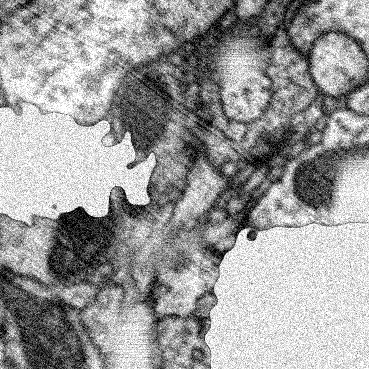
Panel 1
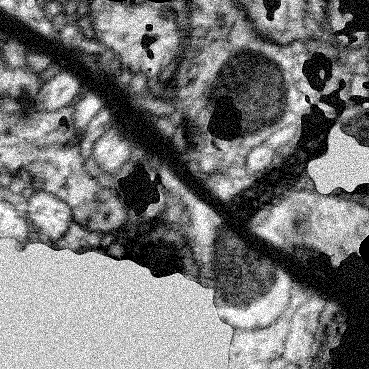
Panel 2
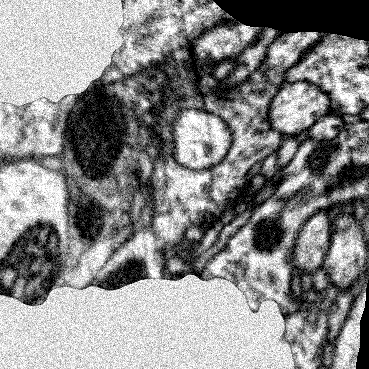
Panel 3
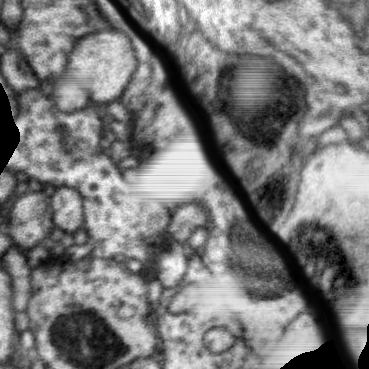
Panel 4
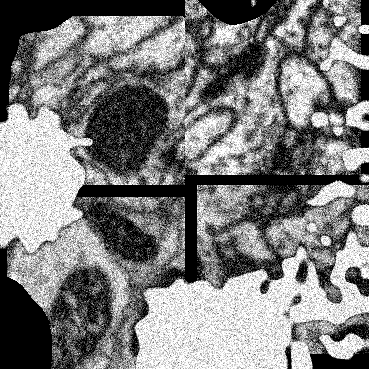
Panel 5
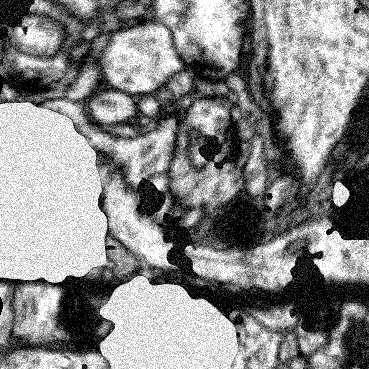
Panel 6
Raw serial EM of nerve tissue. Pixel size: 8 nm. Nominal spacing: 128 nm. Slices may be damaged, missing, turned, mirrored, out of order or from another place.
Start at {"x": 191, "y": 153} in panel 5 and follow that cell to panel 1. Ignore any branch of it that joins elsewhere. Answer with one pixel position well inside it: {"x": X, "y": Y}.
{"x": 245, "y": 92}

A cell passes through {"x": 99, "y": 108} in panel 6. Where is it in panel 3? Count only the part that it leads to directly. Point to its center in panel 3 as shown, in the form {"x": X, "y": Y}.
{"x": 326, "y": 128}

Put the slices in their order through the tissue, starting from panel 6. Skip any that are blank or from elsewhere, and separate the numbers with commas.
6, 2, 5, 4, 3, 1

